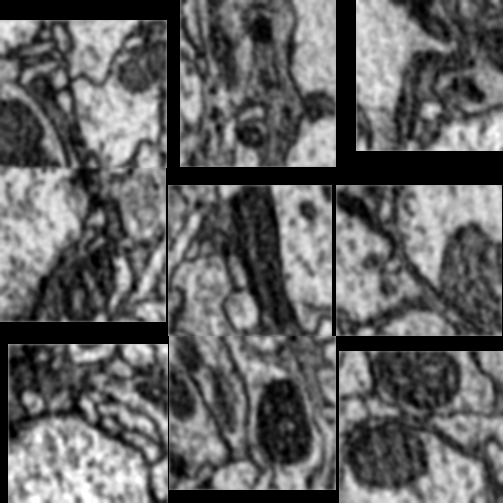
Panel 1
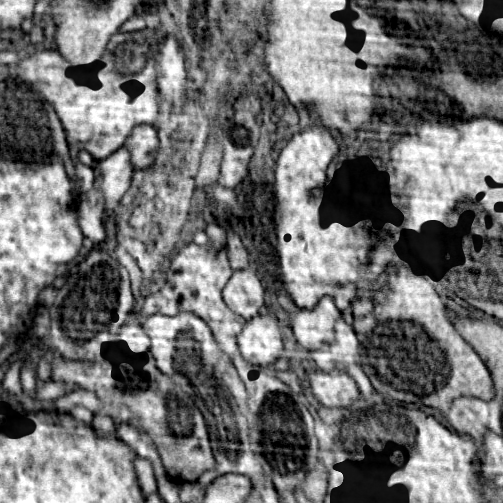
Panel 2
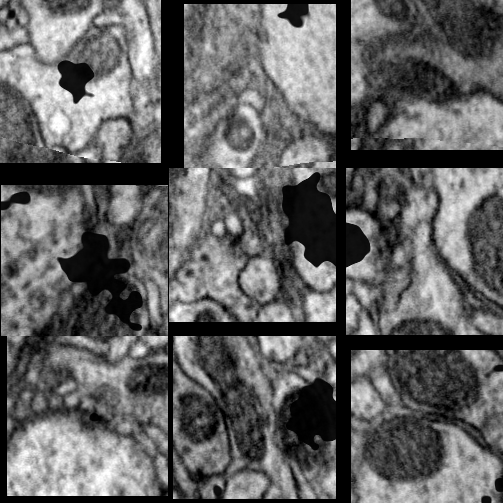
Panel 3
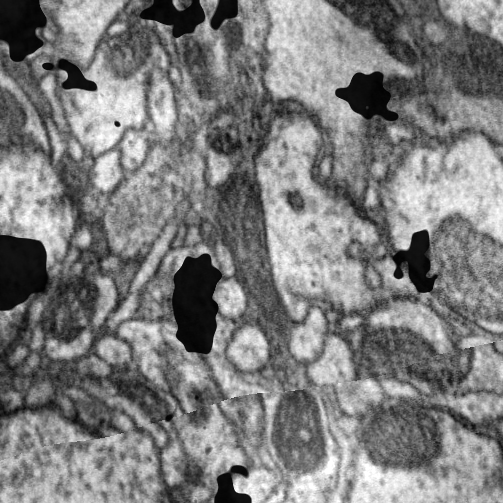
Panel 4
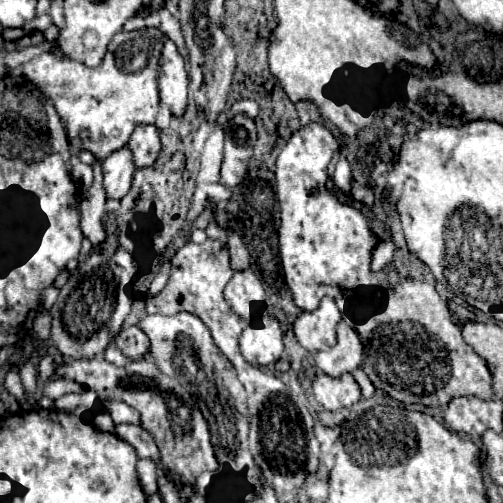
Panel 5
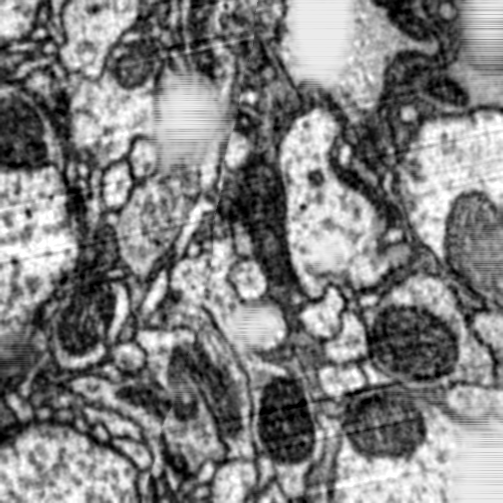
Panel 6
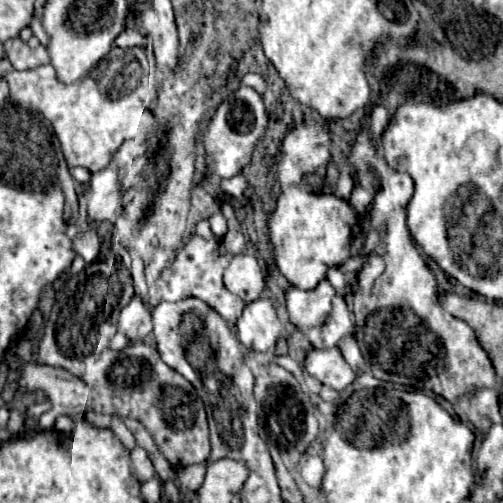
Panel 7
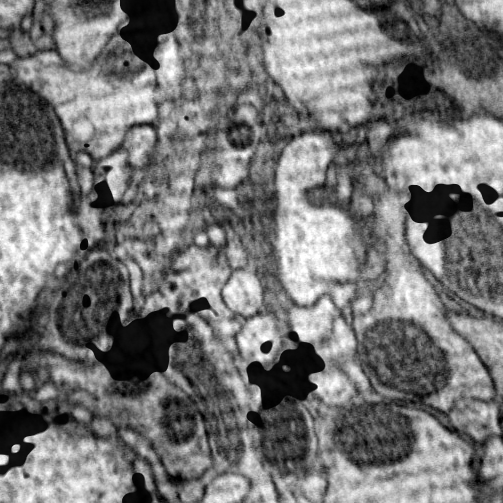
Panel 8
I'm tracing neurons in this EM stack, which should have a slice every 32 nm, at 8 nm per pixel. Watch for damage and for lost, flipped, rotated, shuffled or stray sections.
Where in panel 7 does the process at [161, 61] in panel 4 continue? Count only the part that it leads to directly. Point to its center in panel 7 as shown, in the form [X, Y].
[114, 103]

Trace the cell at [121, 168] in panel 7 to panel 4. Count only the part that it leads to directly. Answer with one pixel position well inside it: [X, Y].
[137, 144]

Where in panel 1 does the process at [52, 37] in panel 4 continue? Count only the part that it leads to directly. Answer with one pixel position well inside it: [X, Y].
[64, 44]

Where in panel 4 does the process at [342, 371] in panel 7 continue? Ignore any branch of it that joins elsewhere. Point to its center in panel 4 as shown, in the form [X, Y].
[358, 398]

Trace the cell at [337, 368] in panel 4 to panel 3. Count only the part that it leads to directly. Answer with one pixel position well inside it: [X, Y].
[373, 356]

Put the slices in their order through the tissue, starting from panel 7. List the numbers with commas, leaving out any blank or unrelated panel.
7, 3, 8, 2, 5, 6, 1, 4

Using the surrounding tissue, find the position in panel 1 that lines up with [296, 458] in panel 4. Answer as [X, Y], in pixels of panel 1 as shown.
[280, 449]

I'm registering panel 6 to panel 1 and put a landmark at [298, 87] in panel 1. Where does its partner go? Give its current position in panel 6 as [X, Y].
[289, 74]

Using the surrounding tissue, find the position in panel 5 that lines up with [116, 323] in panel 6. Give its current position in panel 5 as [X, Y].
[119, 309]

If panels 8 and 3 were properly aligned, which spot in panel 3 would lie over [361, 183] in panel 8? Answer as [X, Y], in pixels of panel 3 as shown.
[388, 183]

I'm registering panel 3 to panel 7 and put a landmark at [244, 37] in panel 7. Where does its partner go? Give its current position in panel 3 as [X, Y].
[243, 53]

